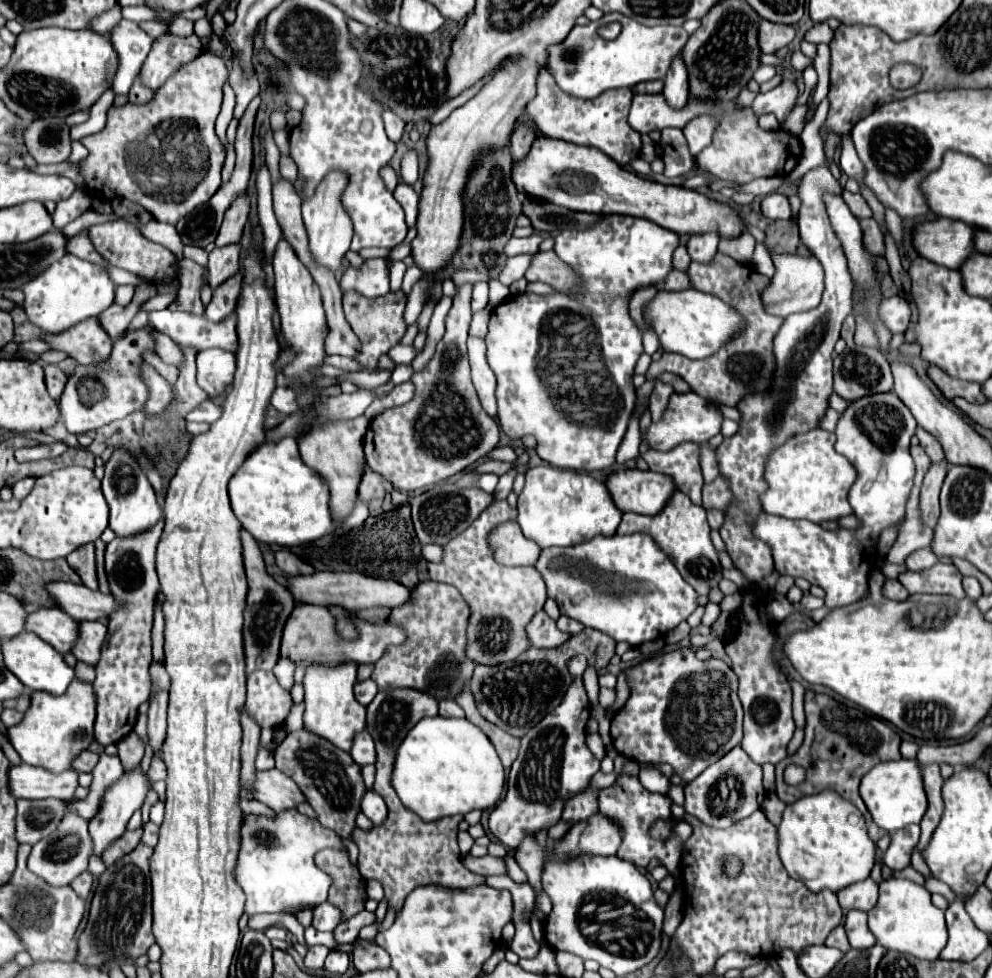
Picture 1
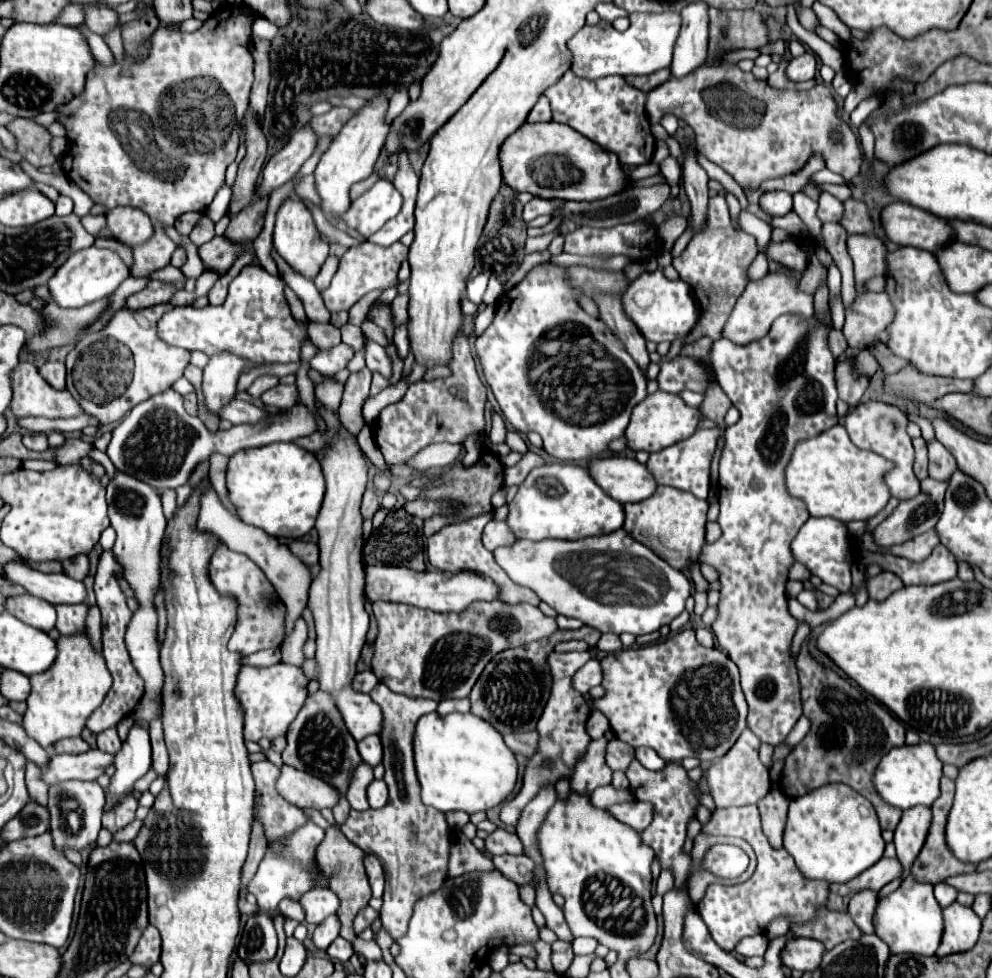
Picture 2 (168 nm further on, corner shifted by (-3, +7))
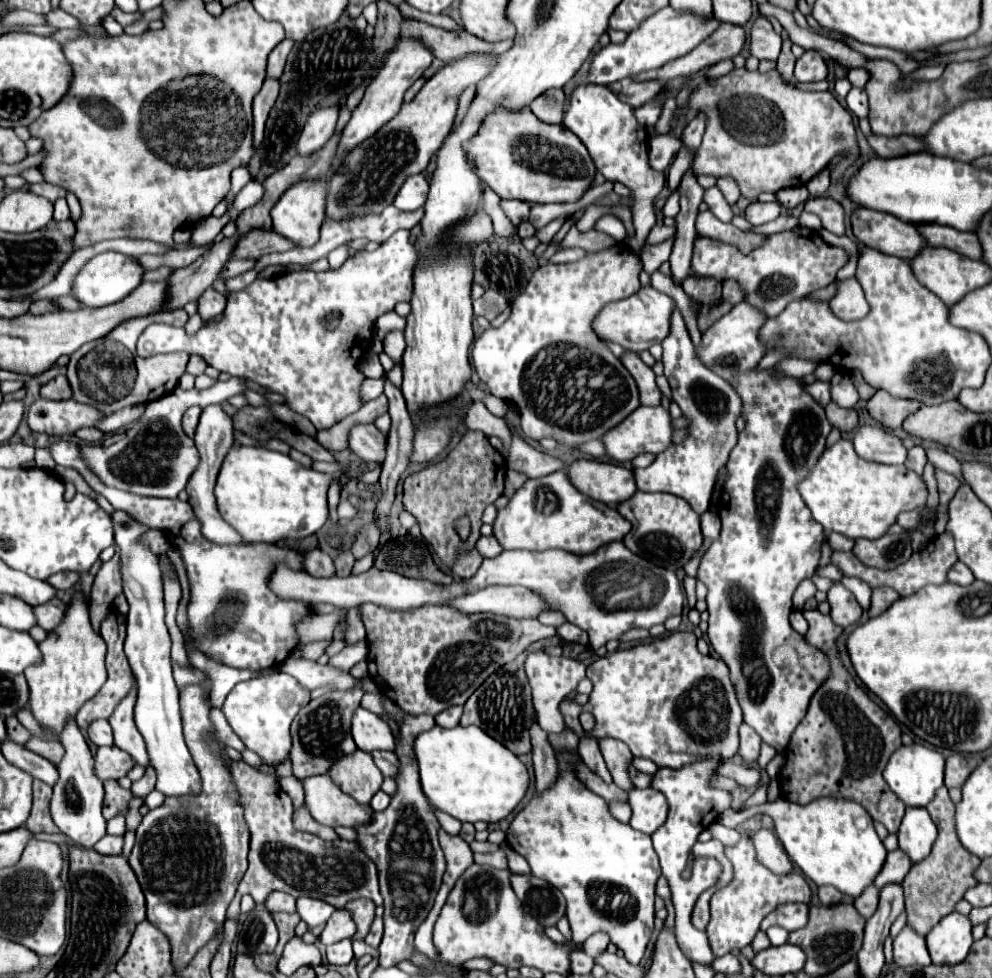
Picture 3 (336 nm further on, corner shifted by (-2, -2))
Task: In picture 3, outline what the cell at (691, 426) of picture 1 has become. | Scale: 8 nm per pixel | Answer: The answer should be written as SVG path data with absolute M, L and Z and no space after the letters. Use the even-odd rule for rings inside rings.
M639 406L635 412L631 412L631 416L627 416L627 420L623 420L615 428L611 428L611 432L607 432L607 436L603 436L603 442L605 442L605 452L609 458L613 458L617 462L629 462L643 452L659 454L659 452L667 450L671 446L671 434L673 434L673 428L671 428L669 412L665 412L661 406L655 406L655 408Z

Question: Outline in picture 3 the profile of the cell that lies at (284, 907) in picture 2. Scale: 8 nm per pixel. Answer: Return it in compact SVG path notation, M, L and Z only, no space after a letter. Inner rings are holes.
M271 892L271 896L265 898L265 906L269 912L295 912L295 898L285 892Z

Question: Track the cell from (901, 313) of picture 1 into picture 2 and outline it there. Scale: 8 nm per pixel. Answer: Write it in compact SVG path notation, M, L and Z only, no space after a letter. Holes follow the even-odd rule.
M866 293L856 297L852 309L846 313L846 325L844 325L844 337L848 339L850 347L860 349L862 345L870 345L874 333L884 331L894 319L894 307L892 301L888 299L888 293Z

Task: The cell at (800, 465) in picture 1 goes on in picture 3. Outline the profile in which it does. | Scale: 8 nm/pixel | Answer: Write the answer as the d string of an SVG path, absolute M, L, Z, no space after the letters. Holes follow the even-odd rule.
M847 438L823 452L813 472L799 484L799 492L825 532L839 532L851 540L885 536L901 512L923 508L929 496L923 476L905 466L867 462L857 456L853 442Z

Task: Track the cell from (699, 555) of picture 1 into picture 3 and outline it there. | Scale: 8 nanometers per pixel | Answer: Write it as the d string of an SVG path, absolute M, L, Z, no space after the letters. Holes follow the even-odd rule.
M637 490L633 498L617 504L617 510L633 524L633 530L623 538L623 544L637 556L643 556L645 560L651 560L653 564L659 564L667 570L677 570L685 566L703 542L699 514L679 496L665 492L649 494Z

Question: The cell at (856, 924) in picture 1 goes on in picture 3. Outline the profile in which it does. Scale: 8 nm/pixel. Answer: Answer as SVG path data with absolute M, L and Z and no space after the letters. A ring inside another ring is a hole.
M871 884L861 896L857 896L857 898L853 900L855 908L857 908L859 914L865 916L865 918L873 916L873 912L877 910L877 902L879 902L879 890L877 890L873 884Z

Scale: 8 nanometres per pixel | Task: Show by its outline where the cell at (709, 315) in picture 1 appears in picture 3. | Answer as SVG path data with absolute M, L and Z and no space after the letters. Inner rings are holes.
M647 286L625 300L605 304L593 320L593 332L599 336L599 340L621 344L625 350L639 354L643 350L649 350L651 344L663 342L663 338L669 334L669 314L673 308L675 302L667 294Z

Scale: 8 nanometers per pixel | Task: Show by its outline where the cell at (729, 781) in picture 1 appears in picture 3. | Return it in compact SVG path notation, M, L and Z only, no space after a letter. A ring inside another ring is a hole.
M743 722L741 728L739 728L739 738L741 738L741 748L739 748L741 756L743 756L747 762L757 760L757 756L759 756L759 746L761 746L759 734L757 734L749 724Z

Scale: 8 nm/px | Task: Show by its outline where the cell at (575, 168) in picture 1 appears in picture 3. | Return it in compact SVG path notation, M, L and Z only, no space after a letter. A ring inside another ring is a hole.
M499 106L485 118L479 132L463 144L475 174L505 200L527 202L577 202L591 186L595 164L581 140L561 124L541 122L529 108L509 110Z

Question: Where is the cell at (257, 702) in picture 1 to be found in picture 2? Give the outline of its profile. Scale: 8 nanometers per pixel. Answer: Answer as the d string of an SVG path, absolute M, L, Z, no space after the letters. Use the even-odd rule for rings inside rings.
M276 663L270 667L244 665L238 673L236 697L244 707L244 739L258 741L262 737L274 739L286 733L286 727L298 715L302 703L308 697L308 679L302 675L300 667L288 663Z

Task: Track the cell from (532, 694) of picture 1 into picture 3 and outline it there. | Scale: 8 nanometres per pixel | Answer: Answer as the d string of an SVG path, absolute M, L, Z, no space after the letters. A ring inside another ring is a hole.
M549 638L549 640L539 640L535 644L531 644L523 654L519 654L513 662L505 664L503 668L499 668L495 674L491 674L483 686L471 694L471 698L465 702L465 712L461 718L463 726L475 724L481 730L485 730L489 736L493 736L495 740L499 740L503 746L507 746L513 754L521 756L531 752L531 740L529 740L529 726L531 720L535 716L535 708L533 708L533 700L531 700L531 686L527 682L523 664L529 652L539 652L545 646L551 644L561 644L559 638Z

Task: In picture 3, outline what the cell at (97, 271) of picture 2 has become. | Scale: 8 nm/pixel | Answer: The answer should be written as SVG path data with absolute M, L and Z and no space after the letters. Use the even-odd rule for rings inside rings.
M101 252L97 256L93 256L83 270L77 274L75 284L73 284L73 296L89 308L99 308L99 306L107 306L107 304L115 304L119 300L123 300L125 296L129 296L143 280L143 272L145 268L137 262L137 258L133 256L125 256L119 252Z

